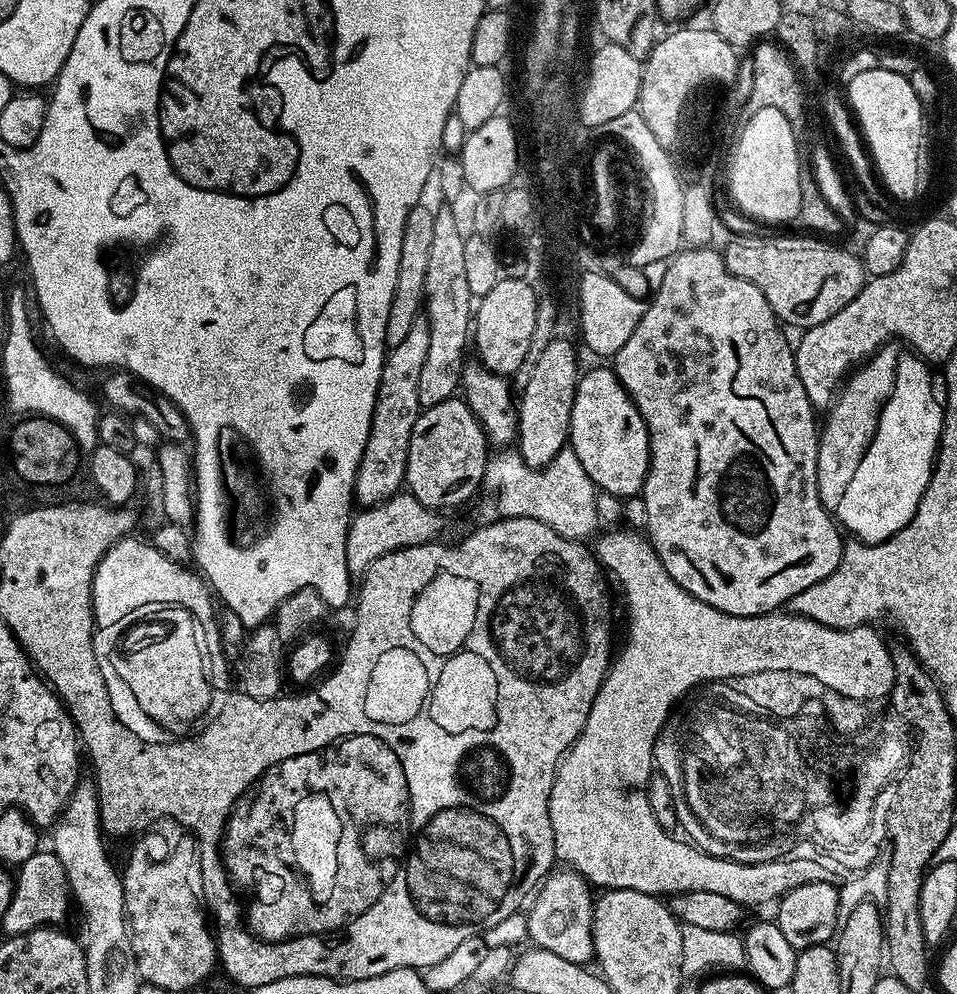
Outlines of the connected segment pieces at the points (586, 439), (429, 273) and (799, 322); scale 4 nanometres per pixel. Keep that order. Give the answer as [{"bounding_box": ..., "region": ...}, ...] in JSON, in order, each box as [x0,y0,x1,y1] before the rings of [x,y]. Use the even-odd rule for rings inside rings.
[{"bounding_box":[568,367,652,498],"region":[[[611,367],[592,368],[589,372],[587,369],[577,380],[568,438],[574,454],[578,454],[578,462],[582,462],[582,470],[590,474],[592,483],[599,491],[609,492],[621,498],[639,497],[643,493],[644,479],[648,476],[648,463],[652,460],[648,427],[640,411],[636,409],[636,403],[632,401],[632,397]]]},{"bounding_box":[418,206,474,409],"region":[[[444,206],[444,209],[439,209],[434,218],[434,235],[432,237],[432,249],[430,249],[430,262],[426,269],[426,286],[424,287],[424,308],[426,309],[426,319],[428,321],[428,329],[430,330],[430,346],[426,349],[426,363],[422,366],[422,374],[418,378],[418,402],[421,409],[429,408],[430,406],[438,406],[438,402],[446,402],[453,399],[457,395],[458,389],[461,387],[464,379],[464,369],[466,367],[466,359],[464,360],[464,351],[469,351],[470,348],[470,329],[474,324],[474,298],[470,294],[470,285],[466,283],[466,269],[465,269],[465,251],[464,245],[466,239],[466,232],[460,229],[460,224],[456,221],[456,216],[451,212],[451,207]]]},{"bounding_box":[722,236,866,330],"region":[[[736,236],[725,248],[722,255],[726,262],[726,270],[762,290],[766,302],[770,302],[770,310],[776,319],[785,325],[793,324],[799,330],[807,330],[826,322],[826,318],[834,318],[842,306],[854,302],[856,295],[863,290],[866,283],[866,273],[863,259],[844,248],[839,248],[836,242],[824,238],[804,236],[768,236],[763,240],[760,236]]]}]

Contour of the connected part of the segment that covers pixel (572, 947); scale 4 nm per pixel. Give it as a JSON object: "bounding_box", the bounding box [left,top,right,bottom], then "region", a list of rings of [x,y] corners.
{"bounding_box":[526,868,593,965],"region":[[[572,868],[555,869],[541,881],[531,908],[526,912],[527,937],[538,948],[550,950],[568,962],[585,965],[593,959],[593,889],[584,877]]]}

